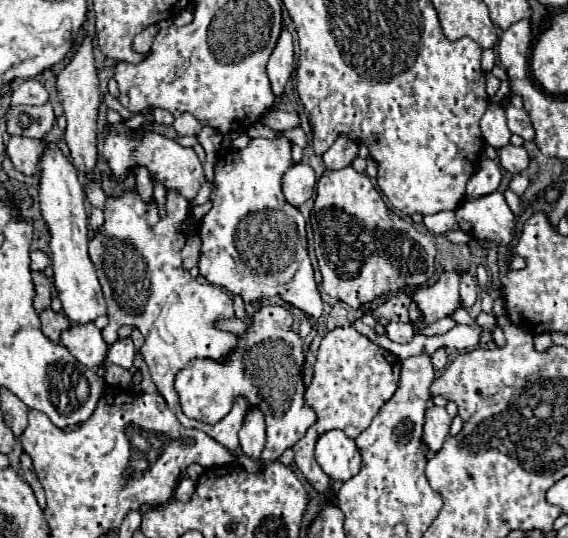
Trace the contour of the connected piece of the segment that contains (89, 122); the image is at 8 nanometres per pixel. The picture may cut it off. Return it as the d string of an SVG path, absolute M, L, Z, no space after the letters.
M85 38L79 50L75 52L75 58L67 64L67 68L57 76L57 92L59 100L63 104L63 112L67 118L65 128L65 142L71 152L71 160L75 168L91 178L93 168L97 164L97 108L99 108L99 80L97 80L97 68L93 60L91 40Z

